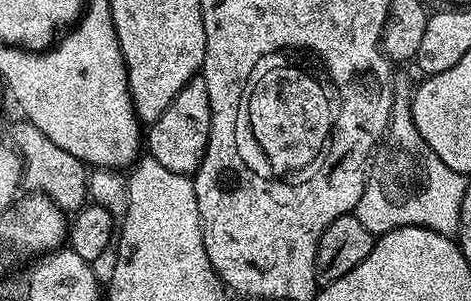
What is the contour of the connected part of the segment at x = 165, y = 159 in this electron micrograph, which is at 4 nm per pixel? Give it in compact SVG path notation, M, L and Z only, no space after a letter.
M196 76L184 88L180 88L176 100L172 100L168 108L164 108L159 118L149 123L149 157L160 160L160 164L164 164L164 168L169 168L172 172L193 175L206 154L211 124L212 108L208 100L208 88L201 76Z

